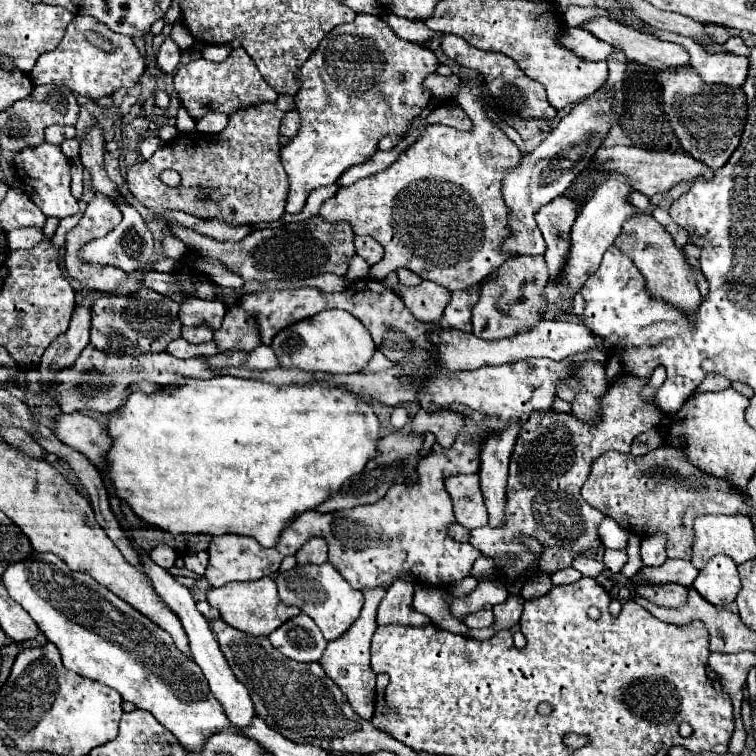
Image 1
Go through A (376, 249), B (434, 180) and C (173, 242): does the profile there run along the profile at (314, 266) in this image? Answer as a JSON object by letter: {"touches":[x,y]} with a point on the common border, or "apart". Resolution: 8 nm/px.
{"A":{"touches":[353,245]},"B":{"touches":[338,222]},"C":{"touches":[180,239]}}

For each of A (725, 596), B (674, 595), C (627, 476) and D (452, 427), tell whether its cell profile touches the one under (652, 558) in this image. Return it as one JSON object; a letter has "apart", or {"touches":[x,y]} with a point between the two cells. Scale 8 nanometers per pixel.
{"A":"apart","B":"apart","C":{"touches":[665,543]},"D":"apart"}

